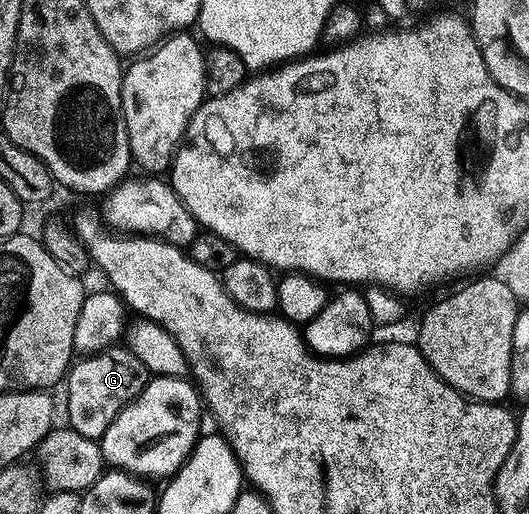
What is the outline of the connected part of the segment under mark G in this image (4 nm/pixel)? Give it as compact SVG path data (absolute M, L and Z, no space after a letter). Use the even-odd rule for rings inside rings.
M115 345L107 347L105 351L96 351L79 358L71 366L64 379L64 388L66 387L66 415L70 418L68 420L69 426L84 437L101 440L103 433L108 429L108 425L112 425L112 421L117 415L146 388L147 382L148 372L146 367L125 346Z

